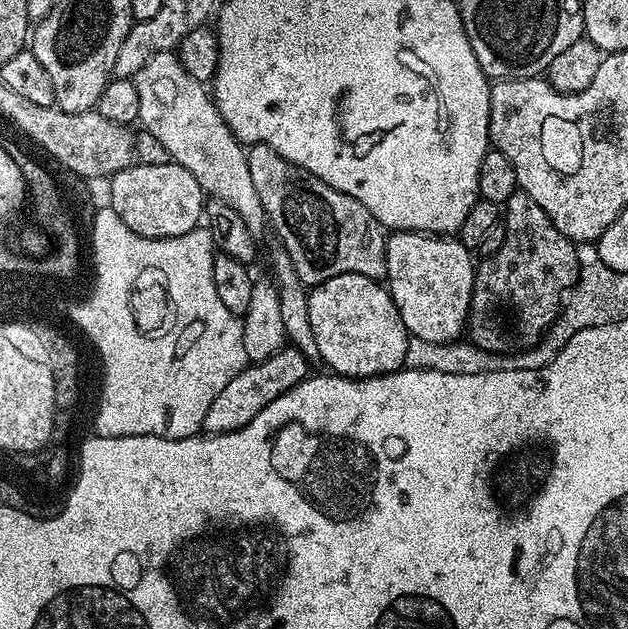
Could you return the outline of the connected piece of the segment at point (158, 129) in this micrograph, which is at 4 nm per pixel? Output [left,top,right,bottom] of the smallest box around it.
[132,52,268,235]

